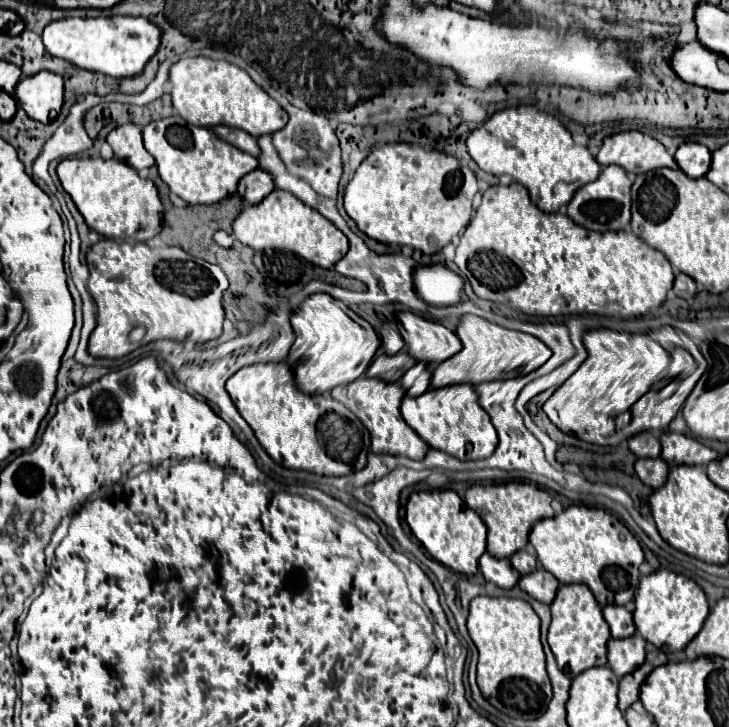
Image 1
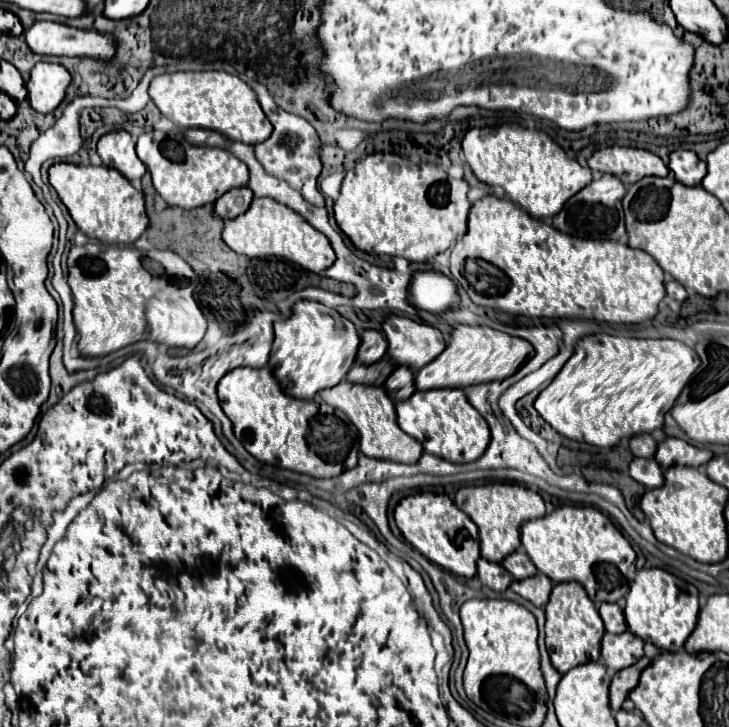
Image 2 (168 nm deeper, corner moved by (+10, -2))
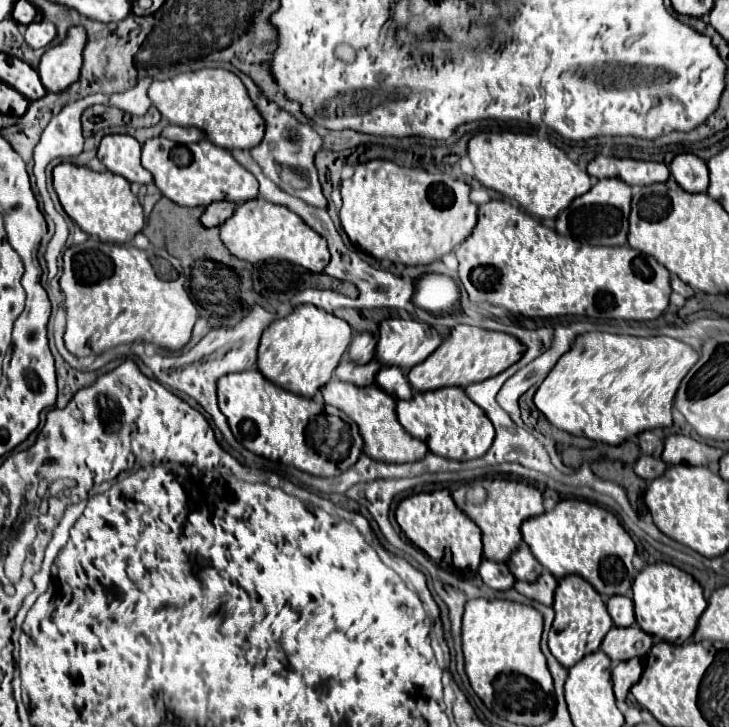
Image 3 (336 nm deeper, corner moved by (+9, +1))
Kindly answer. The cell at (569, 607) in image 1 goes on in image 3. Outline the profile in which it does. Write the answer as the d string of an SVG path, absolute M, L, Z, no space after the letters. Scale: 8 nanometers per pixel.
M575 574L559 580L553 610L555 610L555 622L549 632L549 650L565 668L571 668L583 656L595 652L605 634L609 632L609 628L613 626L613 620L607 612L603 598L595 592L595 588L591 588L591 584L587 584L587 580Z

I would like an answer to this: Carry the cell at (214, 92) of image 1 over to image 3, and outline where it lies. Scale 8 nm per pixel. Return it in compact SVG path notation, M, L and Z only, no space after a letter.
M201 68L199 72L179 74L171 80L155 80L149 88L151 104L165 120L179 126L195 126L205 138L225 150L251 150L263 140L265 122L253 106L243 82L223 68Z

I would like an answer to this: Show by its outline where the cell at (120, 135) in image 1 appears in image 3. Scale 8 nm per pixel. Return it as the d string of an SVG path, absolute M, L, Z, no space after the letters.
M127 134L105 136L97 152L97 158L109 172L119 174L129 182L149 184L153 176L141 166L139 156L141 156L139 142Z

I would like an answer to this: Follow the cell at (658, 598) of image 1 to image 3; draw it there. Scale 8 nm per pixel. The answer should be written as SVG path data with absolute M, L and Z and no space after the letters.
M665 562L649 564L637 574L633 582L633 602L639 626L671 644L683 644L695 632L697 620L705 610L705 598L699 582L677 566Z

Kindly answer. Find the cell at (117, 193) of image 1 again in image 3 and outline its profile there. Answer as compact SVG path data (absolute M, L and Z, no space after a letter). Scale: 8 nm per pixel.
M59 164L53 168L53 188L67 216L83 232L97 236L103 242L127 244L145 226L143 208L123 176L115 176L113 172L93 172L85 166L75 164Z

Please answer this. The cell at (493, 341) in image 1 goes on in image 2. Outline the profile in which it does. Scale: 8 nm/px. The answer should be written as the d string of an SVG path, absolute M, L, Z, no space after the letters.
M458 325L452 331L450 345L416 375L416 389L446 389L458 387L464 389L468 385L478 385L484 381L498 381L514 375L528 359L534 357L534 347L520 337L512 337L508 333L482 327L482 325Z

